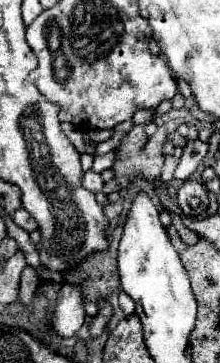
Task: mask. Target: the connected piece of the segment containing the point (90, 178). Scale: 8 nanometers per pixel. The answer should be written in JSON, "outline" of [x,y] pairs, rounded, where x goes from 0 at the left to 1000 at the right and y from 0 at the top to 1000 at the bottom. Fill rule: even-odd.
{"outline":[[[395,471],[386,488],[377,488],[377,499],[386,499],[386,515],[405,526],[423,526],[423,532],[450,532],[468,521],[468,510],[477,510],[468,488],[450,477],[432,477],[432,471]]]}

